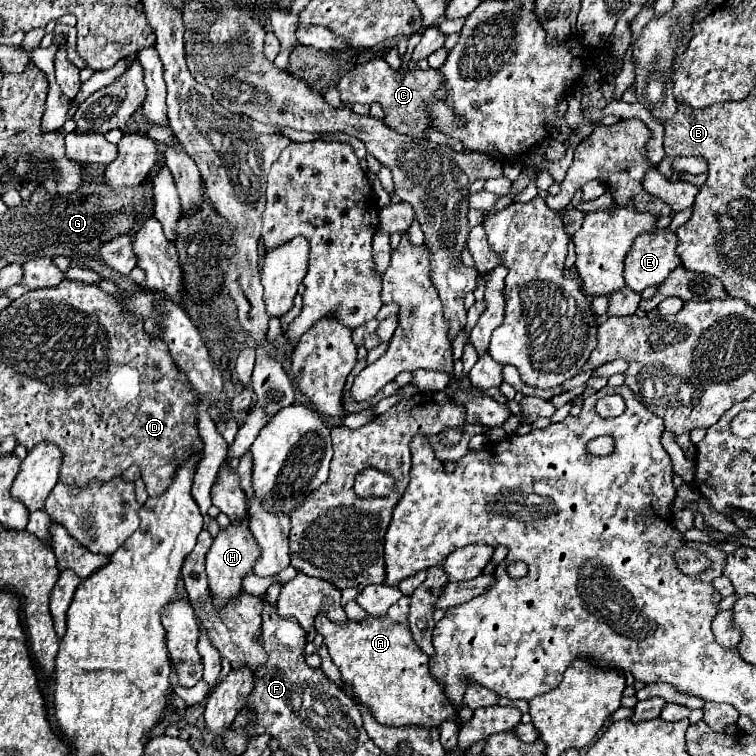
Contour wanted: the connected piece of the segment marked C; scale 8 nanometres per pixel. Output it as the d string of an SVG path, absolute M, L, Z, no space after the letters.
M381 57L371 59L369 63L355 67L351 73L341 77L337 89L339 89L341 101L347 105L381 103L381 107L385 111L385 119L383 119L385 125L401 135L411 135L415 139L425 137L427 129L433 127L433 123L429 119L429 103L441 101L447 97L441 71L435 71L435 69L427 69L427 71L397 69L397 71L393 71Z

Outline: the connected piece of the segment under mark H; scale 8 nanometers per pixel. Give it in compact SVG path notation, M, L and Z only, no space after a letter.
M231 521L225 529L219 531L219 535L213 539L213 545L207 553L207 563L205 563L215 607L223 607L233 597L237 597L237 593L241 591L243 577L253 571L253 563L259 559L259 553L261 549L257 547L257 541L253 539L245 521Z

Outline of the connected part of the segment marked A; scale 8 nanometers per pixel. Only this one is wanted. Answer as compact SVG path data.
M323 611L315 619L315 629L325 637L325 645L329 649L329 655L337 669L341 671L341 677L345 679L347 687L353 687L355 697L367 705L373 711L373 717L389 727L401 727L401 725L439 725L445 719L457 721L455 707L445 699L443 689L439 683L429 675L429 657L415 645L407 625L401 625L397 621L391 621L389 617L365 617L363 621L347 619L345 623L331 621Z

